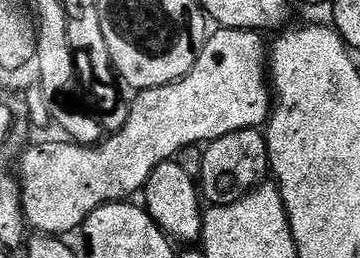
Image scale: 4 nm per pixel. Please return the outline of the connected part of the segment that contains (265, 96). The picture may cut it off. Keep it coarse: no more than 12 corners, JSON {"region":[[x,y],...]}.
{"region":[[216,29],[93,146],[18,155],[32,231],[67,236],[179,150],[254,130],[269,50]]}

